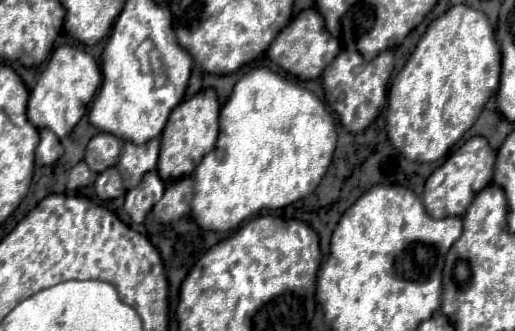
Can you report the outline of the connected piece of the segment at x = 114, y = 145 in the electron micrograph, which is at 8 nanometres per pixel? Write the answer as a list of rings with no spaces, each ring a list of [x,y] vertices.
[[[98,133],[96,137],[90,139],[84,161],[92,171],[102,173],[108,167],[114,167],[118,163],[120,147],[122,147],[122,139],[110,135],[110,133]]]

